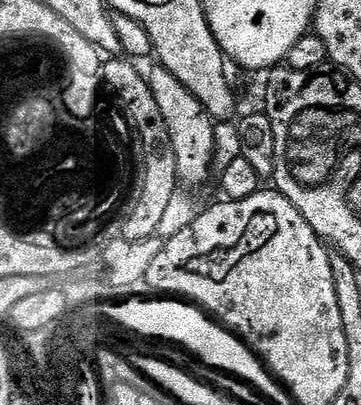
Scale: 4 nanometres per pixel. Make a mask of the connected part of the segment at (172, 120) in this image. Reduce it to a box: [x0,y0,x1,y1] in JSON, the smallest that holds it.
[147,67,216,186]

